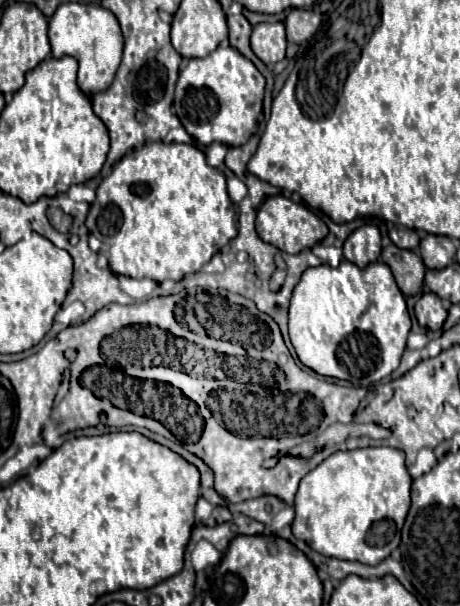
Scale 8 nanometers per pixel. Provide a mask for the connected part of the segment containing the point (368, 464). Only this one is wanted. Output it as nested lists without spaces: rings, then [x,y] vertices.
[[[357,448],[339,450],[303,476],[295,496],[295,538],[307,542],[315,552],[339,560],[379,564],[401,542],[401,528],[411,506],[411,474],[405,466],[405,452],[397,448]]]

